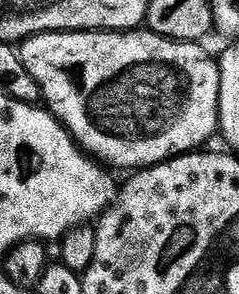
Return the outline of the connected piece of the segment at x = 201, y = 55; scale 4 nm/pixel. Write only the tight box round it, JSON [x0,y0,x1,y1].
[18,29,221,169]

